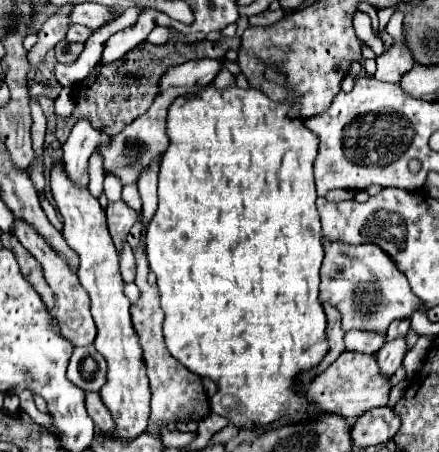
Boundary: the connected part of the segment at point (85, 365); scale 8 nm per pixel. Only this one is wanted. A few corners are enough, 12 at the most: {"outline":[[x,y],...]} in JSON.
{"outline":[[93,345],[75,347],[67,377],[99,391],[107,363]]}

